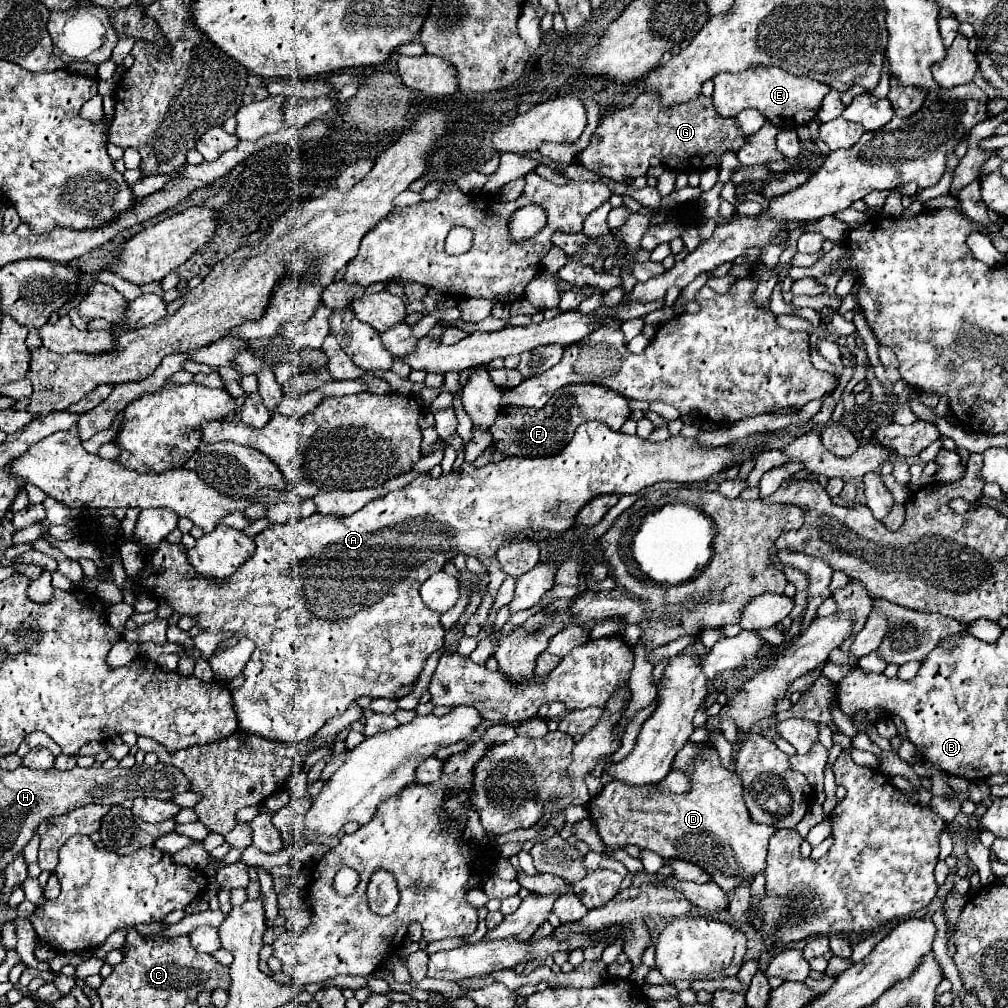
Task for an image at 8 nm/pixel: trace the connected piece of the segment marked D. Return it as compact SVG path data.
M687 742L677 752L673 768L685 770L691 778L689 794L665 794L657 792L655 784L649 786L625 786L621 782L609 782L601 794L591 798L587 810L593 824L609 848L623 848L627 844L651 850L661 858L681 858L701 866L715 884L731 892L745 882L751 882L755 874L765 870L767 840L777 832L775 826L755 824L743 802L743 786L735 772L721 766L715 748Z

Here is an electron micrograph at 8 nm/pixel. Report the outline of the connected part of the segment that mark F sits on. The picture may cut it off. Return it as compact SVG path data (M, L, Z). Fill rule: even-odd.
M569 384L569 386L559 388L551 396L551 400L545 404L545 408L541 408L541 410L505 410L503 408L497 422L493 424L491 434L493 434L493 442L495 442L497 450L505 452L509 456L549 456L549 454L561 452L569 444L569 440L573 438L579 424L589 422L589 420L599 420L599 422L605 422L613 430L621 430L623 422L629 416L631 416L629 400L623 398L621 394L617 394L605 386L599 386L599 384Z

